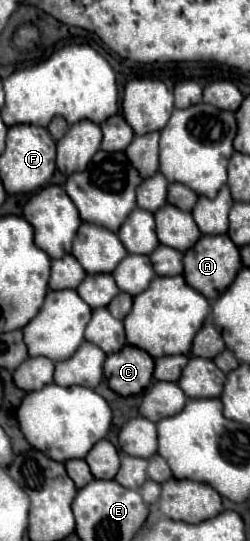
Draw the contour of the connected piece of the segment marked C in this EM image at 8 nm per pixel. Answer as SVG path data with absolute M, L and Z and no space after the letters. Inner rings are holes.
M124 345L120 351L106 357L104 373L108 385L118 395L142 393L152 381L154 359L138 347Z

